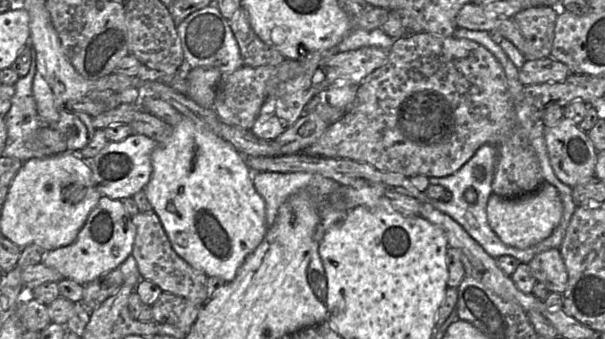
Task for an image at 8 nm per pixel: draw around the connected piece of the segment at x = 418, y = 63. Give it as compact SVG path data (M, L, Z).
M415 33L395 40L386 63L370 73L357 86L355 101L344 116L329 125L322 136L302 152L312 157L348 159L366 163L380 171L400 174L406 178L416 175L446 177L457 172L484 144L494 146L498 152L498 161L492 179L492 194L515 198L535 192L545 182L536 152L527 137L521 137L517 131L517 113L512 106L507 79L502 66L494 55L484 46L468 39L458 39L453 36L442 37L431 33Z

